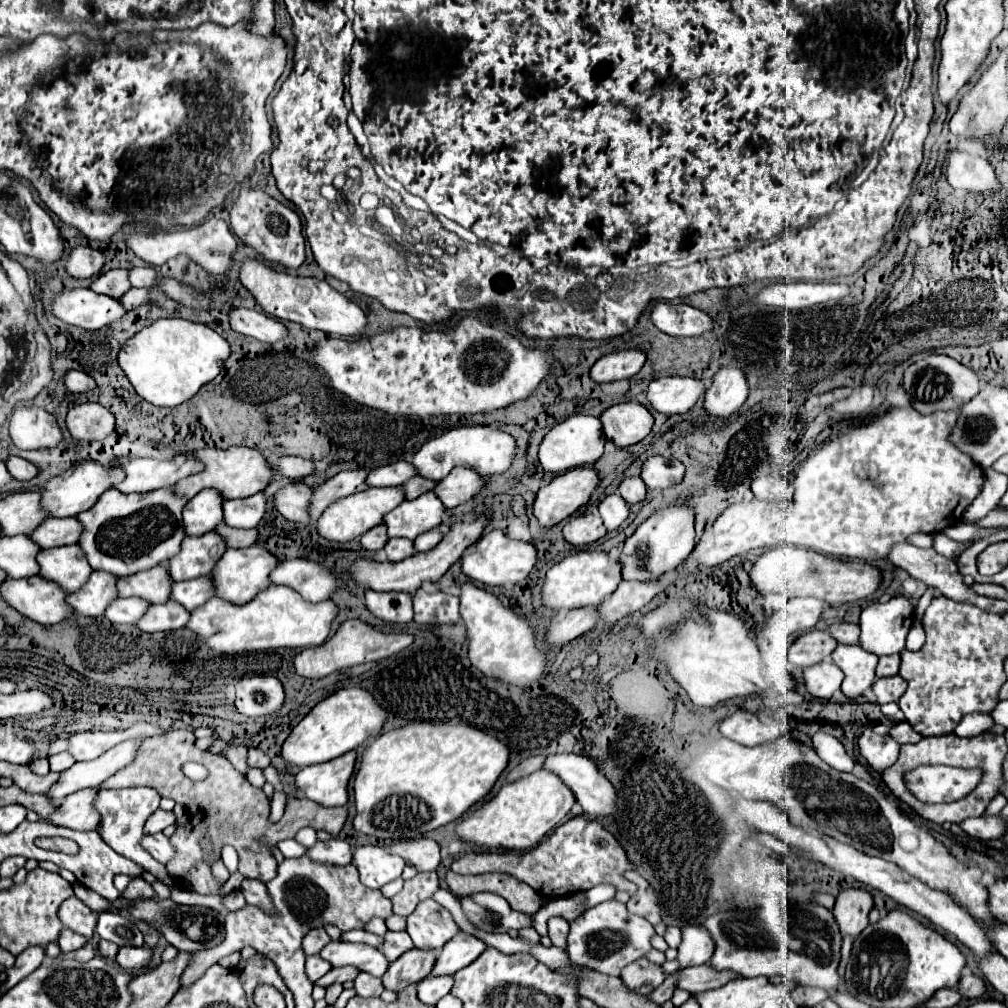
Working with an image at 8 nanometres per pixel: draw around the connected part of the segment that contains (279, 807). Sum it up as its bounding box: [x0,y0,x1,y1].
[271,791,285,821]

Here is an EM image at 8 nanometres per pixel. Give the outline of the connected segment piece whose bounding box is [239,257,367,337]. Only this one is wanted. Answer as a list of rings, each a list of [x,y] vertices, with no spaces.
[[[247,257],[241,265],[239,279],[251,291],[263,311],[279,317],[281,321],[293,321],[307,329],[319,329],[339,337],[359,337],[367,325],[367,317],[359,305],[355,305],[337,289],[333,289],[327,281],[321,281],[317,277],[289,275],[285,271],[275,271],[267,267],[263,261]]]

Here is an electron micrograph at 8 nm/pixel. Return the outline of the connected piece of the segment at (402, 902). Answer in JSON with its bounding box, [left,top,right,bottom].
[391,873,419,917]

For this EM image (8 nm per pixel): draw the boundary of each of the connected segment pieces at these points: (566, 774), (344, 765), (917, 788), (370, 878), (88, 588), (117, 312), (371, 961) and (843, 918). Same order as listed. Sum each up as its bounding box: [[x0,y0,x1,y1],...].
[[541,753,617,817],[295,751,355,807],[905,765,983,803],[351,845,405,889],[65,571,117,617],[51,289,125,331],[319,943,389,977],[833,889,873,937]]

